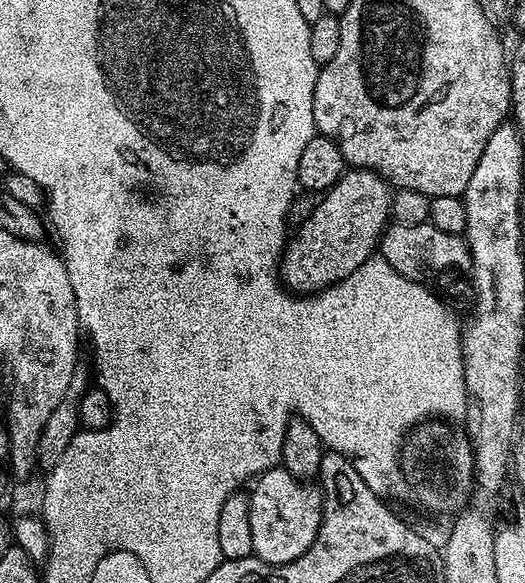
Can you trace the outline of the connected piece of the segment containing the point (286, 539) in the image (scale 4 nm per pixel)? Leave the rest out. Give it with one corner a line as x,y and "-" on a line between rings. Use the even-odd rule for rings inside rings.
283,465
255,476
248,495
250,533
254,536
253,556
277,567
292,563
312,548
312,542
324,520
324,497
319,486
295,479

